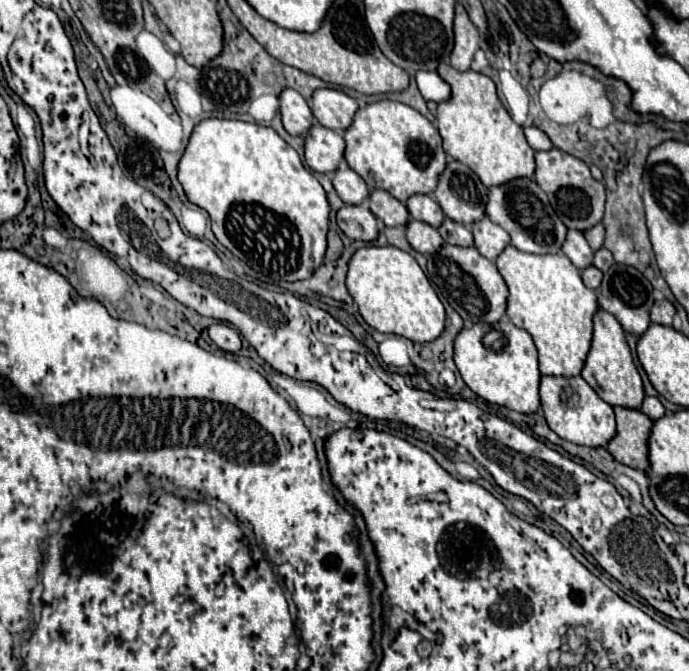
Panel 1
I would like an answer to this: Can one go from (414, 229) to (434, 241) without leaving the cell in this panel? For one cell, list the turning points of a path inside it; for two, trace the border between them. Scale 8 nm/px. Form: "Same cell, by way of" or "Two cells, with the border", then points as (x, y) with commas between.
Same cell, by way of (426, 233)

